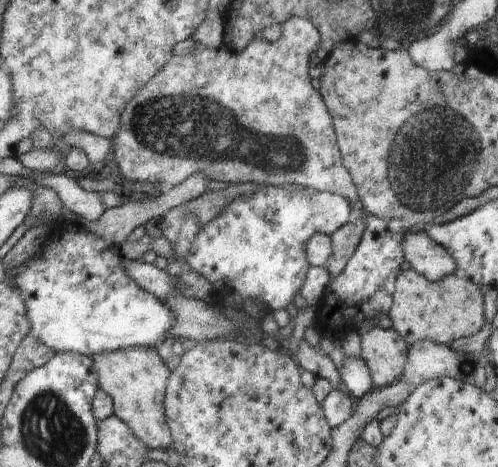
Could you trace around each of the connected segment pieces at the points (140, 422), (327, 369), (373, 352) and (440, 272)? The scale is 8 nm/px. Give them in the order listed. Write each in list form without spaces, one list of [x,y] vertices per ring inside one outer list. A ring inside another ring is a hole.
[[[126,347],[91,356],[99,388],[114,400],[114,414],[123,419],[148,449],[173,446],[166,415],[166,392],[171,370],[152,347]]]
[[[304,340],[295,352],[295,357],[297,361],[300,361],[300,366],[303,366],[306,372],[312,372],[317,378],[329,380],[333,388],[341,387],[339,370],[320,347],[310,347]]]
[[[380,326],[360,331],[360,335],[360,357],[367,364],[376,388],[391,385],[407,366],[408,342],[393,328],[385,330]]]
[[[406,232],[403,236],[404,261],[410,262],[415,271],[427,279],[442,281],[454,275],[456,264],[448,250],[435,243],[426,233]]]

